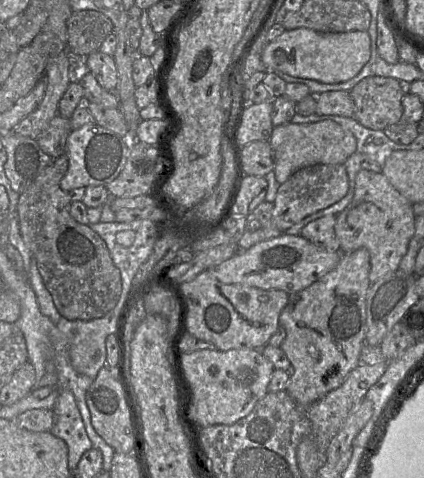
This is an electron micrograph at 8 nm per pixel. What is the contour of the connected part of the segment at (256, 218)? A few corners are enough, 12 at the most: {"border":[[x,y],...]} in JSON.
{"border":[[261,202],[246,218],[239,250],[282,233],[274,202]]}

